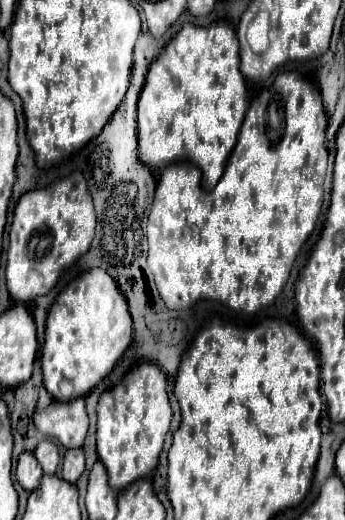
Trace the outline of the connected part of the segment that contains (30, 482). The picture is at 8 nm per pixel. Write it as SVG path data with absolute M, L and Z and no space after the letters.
M22 453L20 459L18 459L18 467L16 467L16 479L18 483L26 489L26 491L32 491L40 485L40 479L42 479L42 467L38 465L36 457L32 453Z

